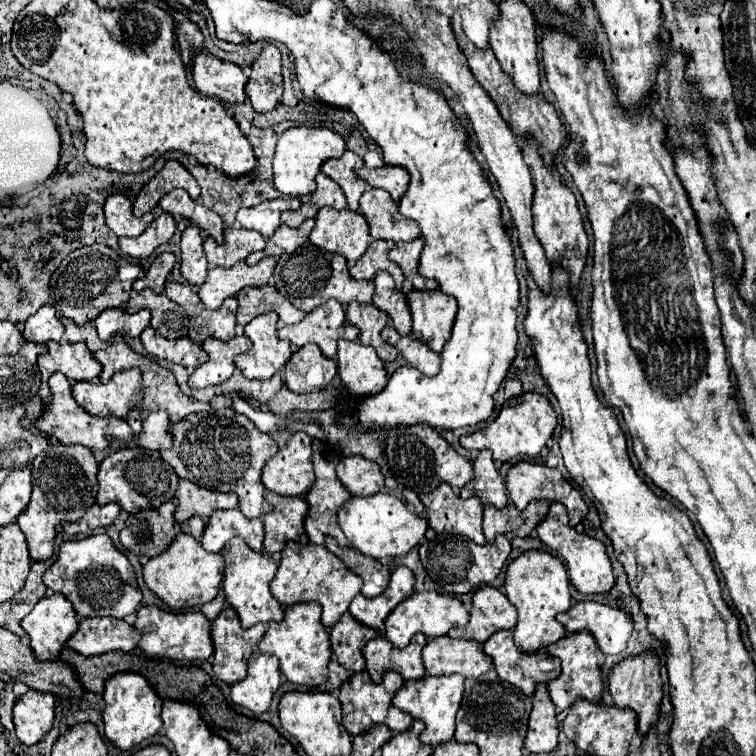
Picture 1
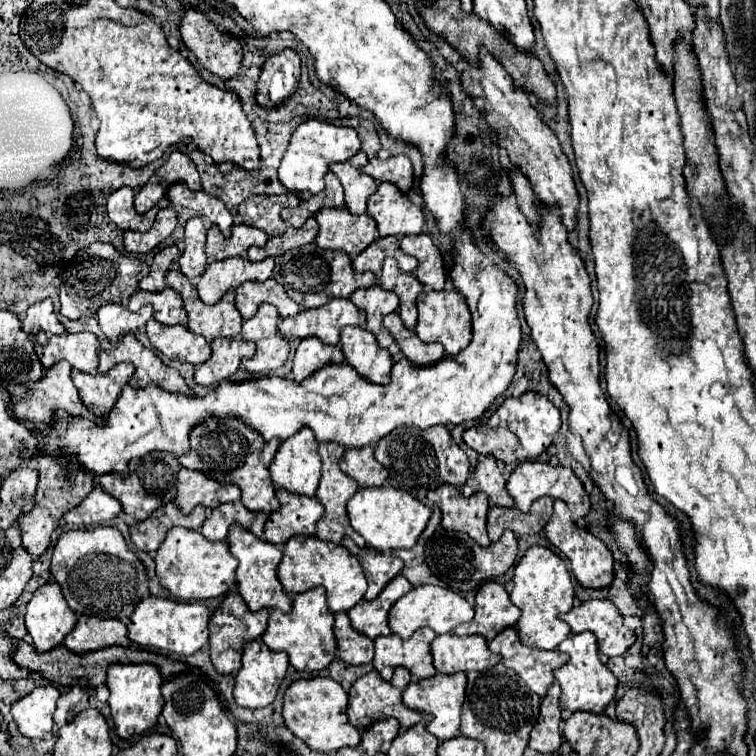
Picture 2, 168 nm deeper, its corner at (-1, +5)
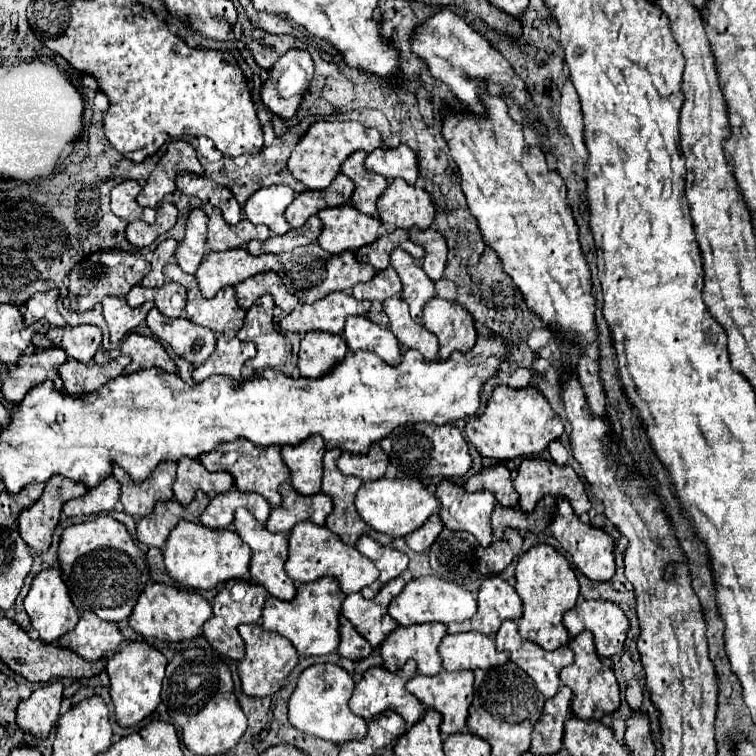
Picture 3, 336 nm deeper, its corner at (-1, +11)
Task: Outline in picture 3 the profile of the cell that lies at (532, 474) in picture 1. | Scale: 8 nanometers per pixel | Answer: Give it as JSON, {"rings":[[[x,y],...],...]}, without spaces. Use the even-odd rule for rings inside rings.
{"rings":[[[525,458],[519,468],[517,468],[517,476],[513,480],[513,488],[519,492],[519,508],[523,512],[531,512],[537,504],[537,500],[545,494],[553,494],[553,496],[567,496],[571,506],[575,508],[575,514],[583,514],[591,508],[591,502],[587,498],[585,486],[579,480],[579,476],[575,474],[575,470],[565,464],[565,466],[557,466],[551,460],[543,460],[543,458]]]}

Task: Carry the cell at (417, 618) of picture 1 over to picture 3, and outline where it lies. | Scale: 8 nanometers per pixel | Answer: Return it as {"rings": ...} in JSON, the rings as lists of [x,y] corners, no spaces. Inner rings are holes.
{"rings":[[[421,576],[415,580],[409,580],[401,594],[397,594],[389,604],[389,614],[393,620],[397,620],[399,626],[411,626],[411,624],[423,624],[423,622],[463,622],[473,618],[477,610],[477,602],[465,588],[441,580],[439,576]]]}

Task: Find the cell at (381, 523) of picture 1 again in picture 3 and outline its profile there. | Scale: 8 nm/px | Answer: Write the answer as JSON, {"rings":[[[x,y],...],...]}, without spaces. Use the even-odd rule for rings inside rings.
{"rings":[[[381,478],[381,480],[365,482],[359,488],[359,492],[355,496],[355,508],[367,526],[371,526],[373,530],[377,530],[381,534],[399,538],[399,536],[407,536],[407,534],[415,532],[419,526],[423,526],[427,522],[427,518],[439,510],[439,504],[437,504],[437,498],[433,494],[429,494],[427,488],[415,478],[395,478],[395,480]]]}

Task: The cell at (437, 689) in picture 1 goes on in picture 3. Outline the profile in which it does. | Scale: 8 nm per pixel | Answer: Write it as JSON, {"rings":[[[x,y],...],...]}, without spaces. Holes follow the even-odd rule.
{"rings":[[[441,670],[435,676],[425,676],[425,674],[415,674],[409,682],[407,682],[407,690],[411,694],[415,694],[427,708],[437,710],[443,716],[441,722],[441,732],[445,736],[461,732],[465,728],[465,720],[467,720],[467,708],[473,700],[473,672],[445,672]]]}

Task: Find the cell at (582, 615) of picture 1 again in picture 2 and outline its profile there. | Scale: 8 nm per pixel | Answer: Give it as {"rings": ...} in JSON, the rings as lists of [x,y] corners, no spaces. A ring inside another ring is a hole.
{"rings":[[[587,600],[561,616],[573,634],[593,632],[599,652],[605,656],[621,656],[635,642],[635,634],[623,624],[621,612],[609,600]]]}

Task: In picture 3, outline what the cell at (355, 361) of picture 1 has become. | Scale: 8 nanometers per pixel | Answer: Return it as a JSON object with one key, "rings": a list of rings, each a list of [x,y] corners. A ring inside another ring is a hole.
{"rings":[[[349,316],[345,322],[345,340],[347,346],[355,350],[369,350],[375,352],[381,360],[389,366],[397,366],[401,362],[401,350],[397,338],[389,328],[381,328],[373,324],[369,318]]]}

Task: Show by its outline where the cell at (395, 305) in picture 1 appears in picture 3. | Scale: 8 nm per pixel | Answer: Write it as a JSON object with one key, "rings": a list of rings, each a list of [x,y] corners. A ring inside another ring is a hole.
{"rings":[[[395,248],[391,252],[391,266],[401,278],[403,292],[401,298],[409,304],[411,316],[415,322],[421,322],[421,310],[427,300],[435,296],[435,286],[423,272],[423,268],[401,248]]]}

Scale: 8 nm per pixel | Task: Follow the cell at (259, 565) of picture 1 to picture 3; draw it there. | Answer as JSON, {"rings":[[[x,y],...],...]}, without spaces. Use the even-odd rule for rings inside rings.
{"rings":[[[237,508],[235,512],[235,532],[241,536],[241,540],[251,548],[251,562],[249,562],[249,582],[263,586],[271,596],[279,600],[293,600],[295,596],[295,584],[289,580],[289,576],[283,570],[283,564],[287,560],[287,536],[285,534],[271,534],[265,526],[261,526],[257,520],[253,520],[253,514],[247,508]]]}

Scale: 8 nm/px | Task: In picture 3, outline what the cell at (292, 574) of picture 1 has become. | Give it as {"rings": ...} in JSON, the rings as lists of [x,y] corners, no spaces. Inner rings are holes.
{"rings":[[[309,520],[295,524],[289,534],[289,558],[285,562],[285,572],[297,584],[313,582],[323,576],[333,576],[335,580],[339,580],[339,588],[345,596],[361,592],[361,588],[371,586],[379,576],[375,564],[367,556],[359,554],[353,546],[343,544],[339,536],[329,532],[325,526],[309,524]]]}

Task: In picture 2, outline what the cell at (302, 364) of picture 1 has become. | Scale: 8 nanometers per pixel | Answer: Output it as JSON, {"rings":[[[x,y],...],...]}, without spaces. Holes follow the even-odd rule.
{"rings":[[[305,338],[297,346],[293,360],[295,382],[303,382],[327,364],[341,364],[345,358],[339,346],[325,346],[319,338]]]}

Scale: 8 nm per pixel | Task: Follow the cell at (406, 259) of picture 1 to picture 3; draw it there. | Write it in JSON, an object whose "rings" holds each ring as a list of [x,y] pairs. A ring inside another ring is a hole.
{"rings":[[[411,228],[409,240],[423,246],[423,250],[425,250],[423,270],[433,282],[437,282],[443,276],[443,268],[445,268],[445,260],[447,260],[445,238],[437,230],[431,230],[431,228],[427,228],[427,230]]]}

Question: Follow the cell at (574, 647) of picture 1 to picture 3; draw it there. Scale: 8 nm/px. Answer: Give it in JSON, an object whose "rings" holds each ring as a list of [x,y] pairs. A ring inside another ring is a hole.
{"rings":[[[583,630],[575,638],[571,638],[569,648],[575,652],[575,662],[569,668],[563,668],[559,678],[565,686],[573,690],[573,700],[571,700],[573,714],[581,720],[601,720],[603,714],[613,714],[621,702],[621,688],[615,678],[615,672],[601,664],[595,652],[593,634],[589,630]]]}

